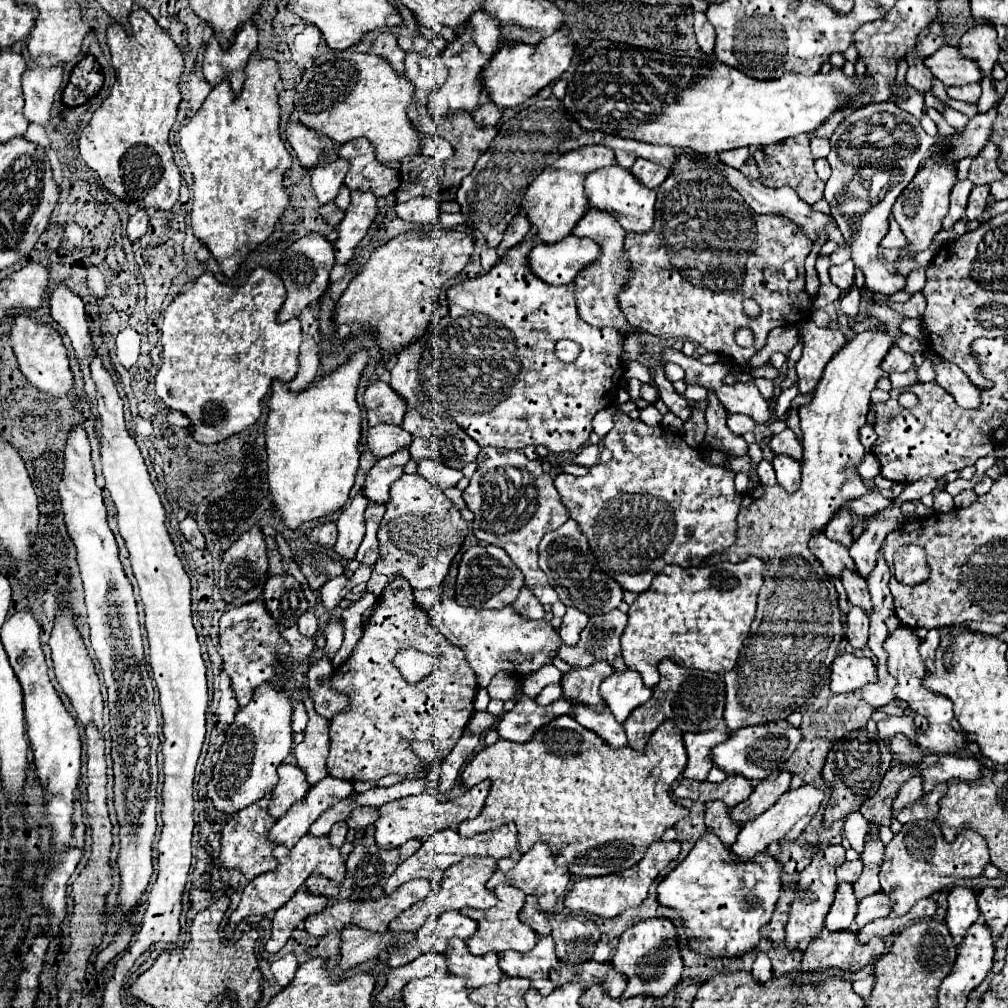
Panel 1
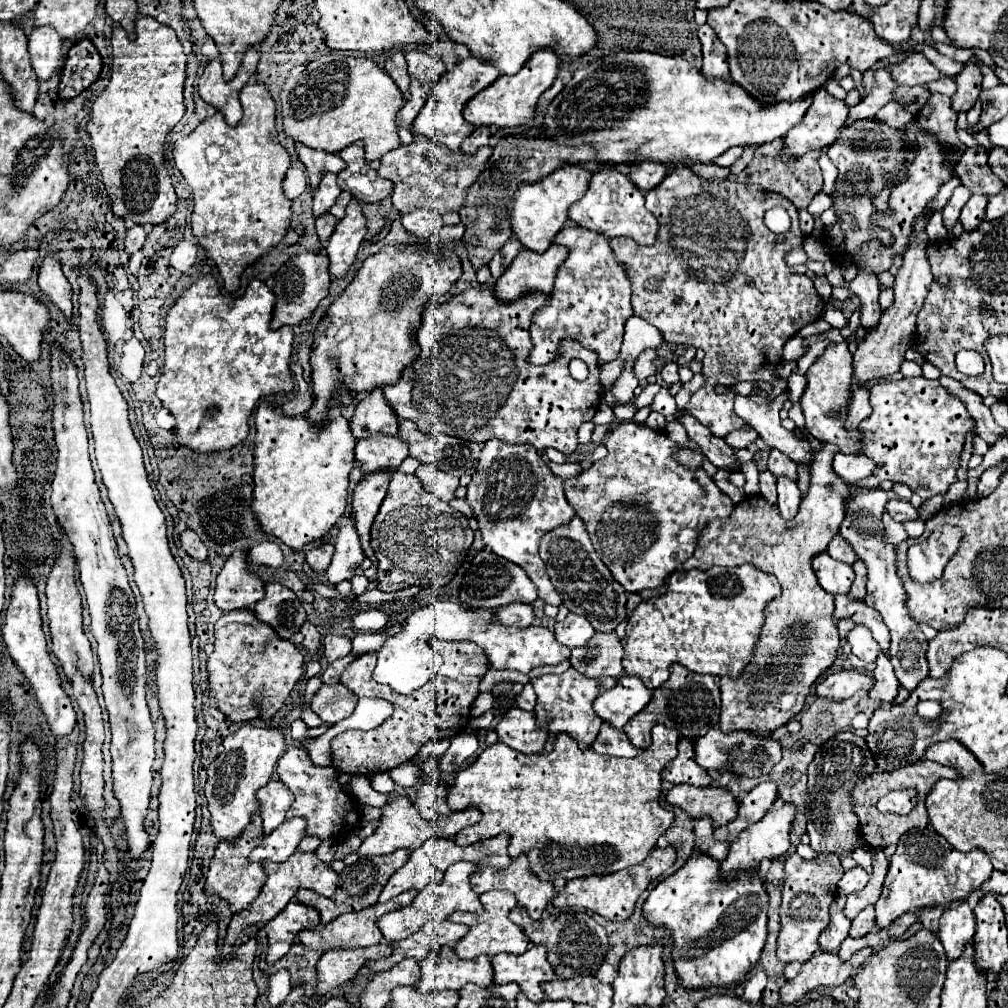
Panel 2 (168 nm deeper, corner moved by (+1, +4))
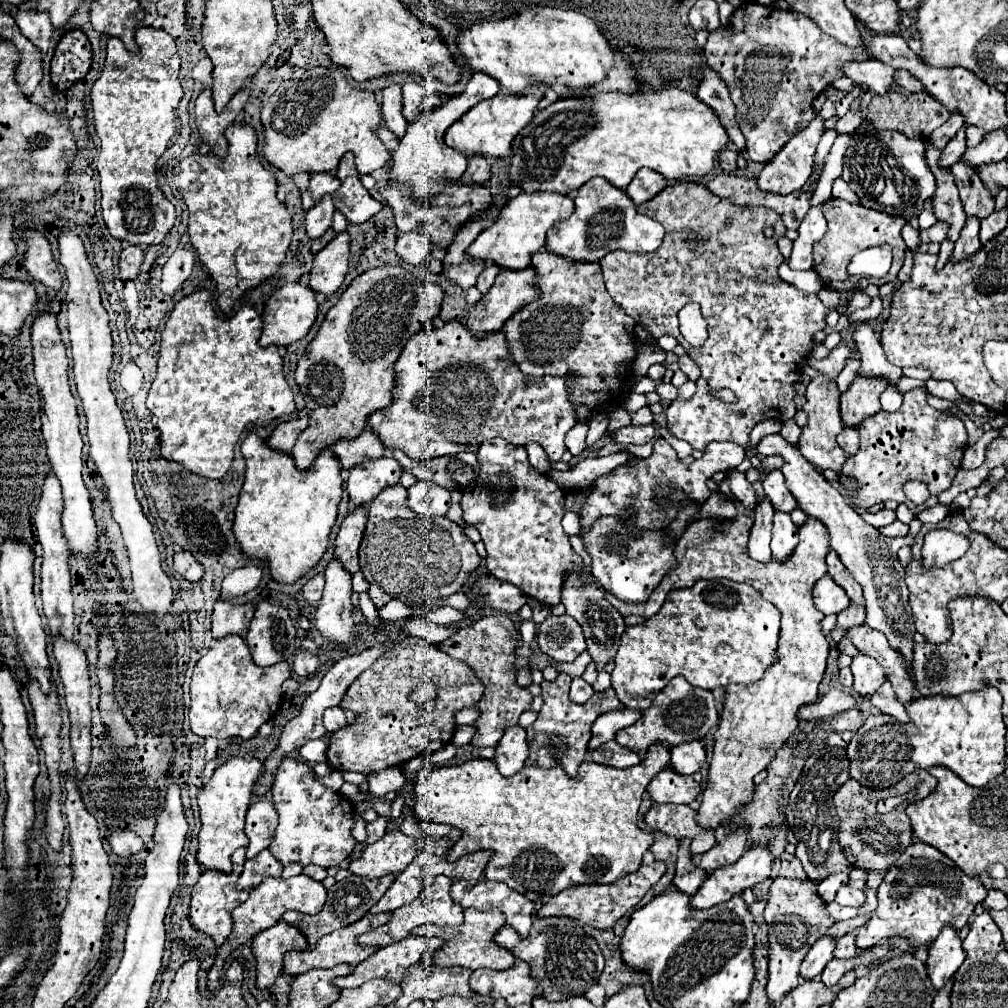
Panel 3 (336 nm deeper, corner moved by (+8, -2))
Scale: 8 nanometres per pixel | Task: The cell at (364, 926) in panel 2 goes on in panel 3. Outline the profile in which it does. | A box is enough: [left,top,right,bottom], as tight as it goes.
[284,912,392,976]

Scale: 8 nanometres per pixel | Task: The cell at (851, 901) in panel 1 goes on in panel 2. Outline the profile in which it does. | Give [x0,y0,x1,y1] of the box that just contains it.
[819,912,851,952]

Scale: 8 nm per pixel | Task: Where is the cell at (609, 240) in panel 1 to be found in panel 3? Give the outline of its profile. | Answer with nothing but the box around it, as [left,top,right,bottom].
[504,248,636,410]

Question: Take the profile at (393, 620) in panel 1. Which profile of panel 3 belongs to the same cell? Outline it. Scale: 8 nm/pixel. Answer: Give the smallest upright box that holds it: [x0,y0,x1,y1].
[326,638,482,776]

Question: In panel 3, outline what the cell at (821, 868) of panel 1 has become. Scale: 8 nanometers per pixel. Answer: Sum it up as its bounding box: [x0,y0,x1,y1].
[764,852,834,1004]

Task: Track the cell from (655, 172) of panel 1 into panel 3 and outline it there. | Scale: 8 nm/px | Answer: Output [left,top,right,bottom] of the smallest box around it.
[626,168,668,206]

